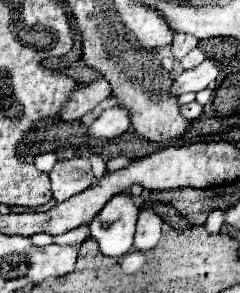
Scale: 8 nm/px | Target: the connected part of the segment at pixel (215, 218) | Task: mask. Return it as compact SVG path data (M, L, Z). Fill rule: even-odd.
M214 210L202 226L204 226L208 232L214 232L214 234L216 234L216 232L220 232L222 224L224 224L224 212L222 212L222 210Z

